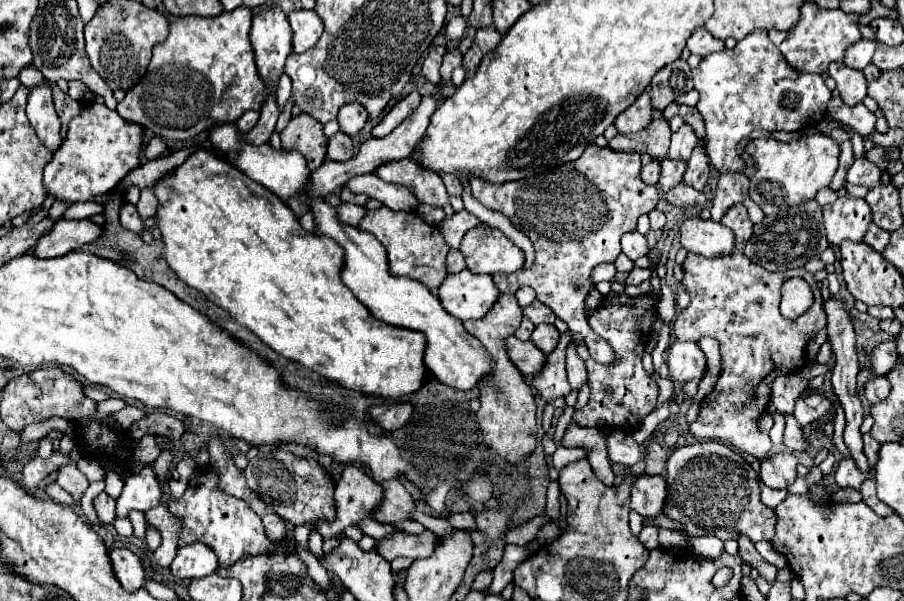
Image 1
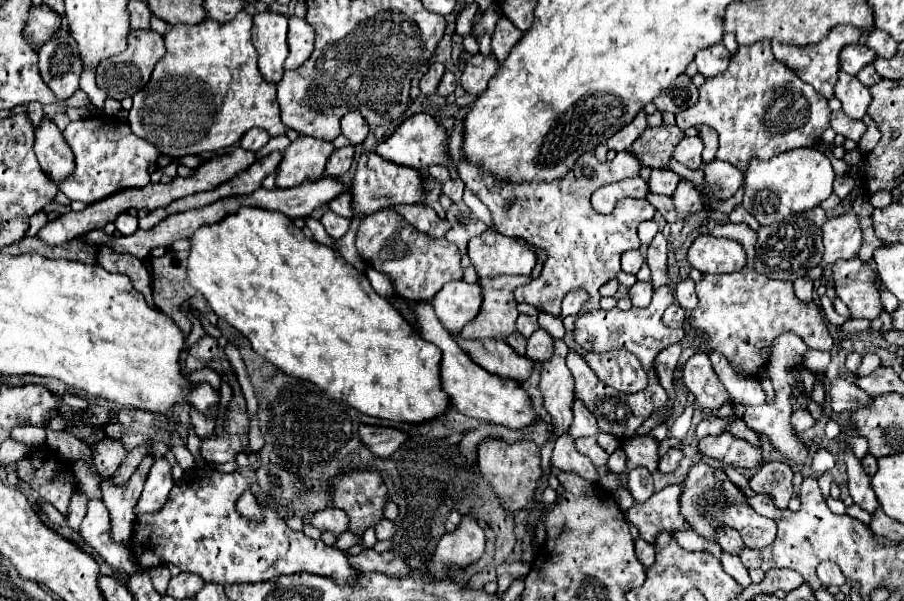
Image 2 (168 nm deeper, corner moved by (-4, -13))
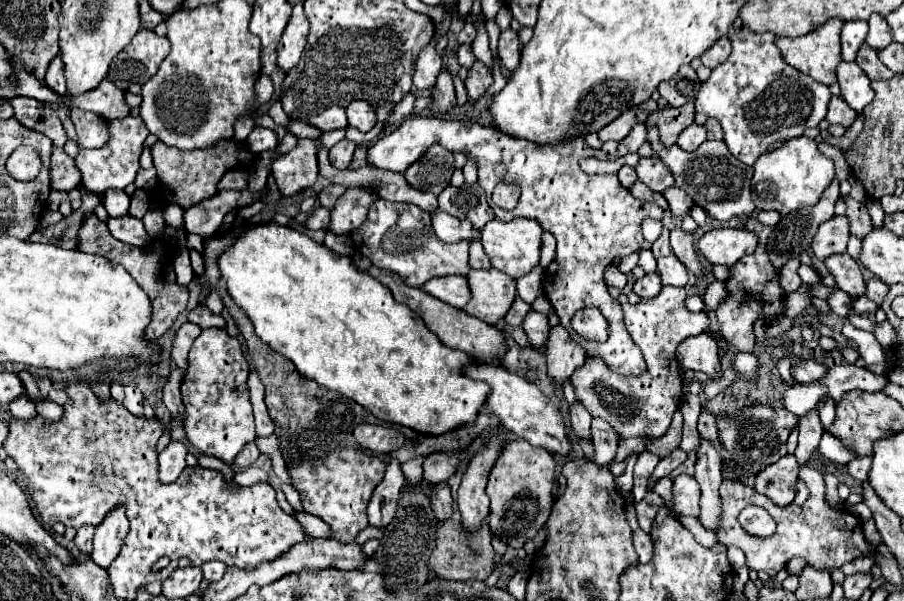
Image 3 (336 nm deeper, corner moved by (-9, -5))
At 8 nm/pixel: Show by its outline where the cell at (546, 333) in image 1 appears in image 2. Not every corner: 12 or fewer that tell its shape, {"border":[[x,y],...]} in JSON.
{"border":[[537,329],[527,341],[527,357],[543,363],[553,355],[553,339]]}

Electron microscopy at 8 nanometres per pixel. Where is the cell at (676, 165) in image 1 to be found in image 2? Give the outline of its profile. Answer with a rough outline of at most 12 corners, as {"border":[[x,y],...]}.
{"border":[[651,171],[649,189],[673,195],[681,177],[675,171]]}

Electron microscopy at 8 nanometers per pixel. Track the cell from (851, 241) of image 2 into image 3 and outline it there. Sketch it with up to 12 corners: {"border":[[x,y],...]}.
{"border":[[832,217],[818,227],[812,253],[826,259],[846,253],[848,219]]}

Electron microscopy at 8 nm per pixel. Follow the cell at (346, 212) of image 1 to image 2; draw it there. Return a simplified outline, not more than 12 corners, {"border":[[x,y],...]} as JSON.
{"border":[[323,213],[321,223],[333,239],[341,239],[351,219]]}

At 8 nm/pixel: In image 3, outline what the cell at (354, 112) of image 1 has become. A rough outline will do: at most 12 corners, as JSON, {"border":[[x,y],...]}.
{"border":[[364,99],[346,107],[348,123],[360,131],[376,125],[376,111]]}

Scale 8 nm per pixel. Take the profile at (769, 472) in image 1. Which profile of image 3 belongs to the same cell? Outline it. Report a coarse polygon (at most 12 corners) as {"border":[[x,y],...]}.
{"border":[[786,455],[756,475],[756,491],[786,507],[796,497],[798,463]]}

